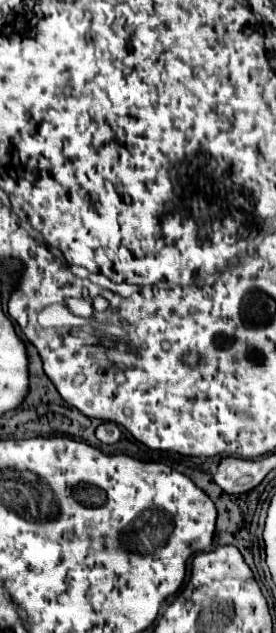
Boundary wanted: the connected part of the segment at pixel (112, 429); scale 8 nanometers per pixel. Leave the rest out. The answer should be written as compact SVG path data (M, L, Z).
M102 423L102 425L98 425L98 429L96 429L96 437L98 437L102 443L112 445L112 443L116 443L116 441L120 439L120 427L118 427L116 423Z

